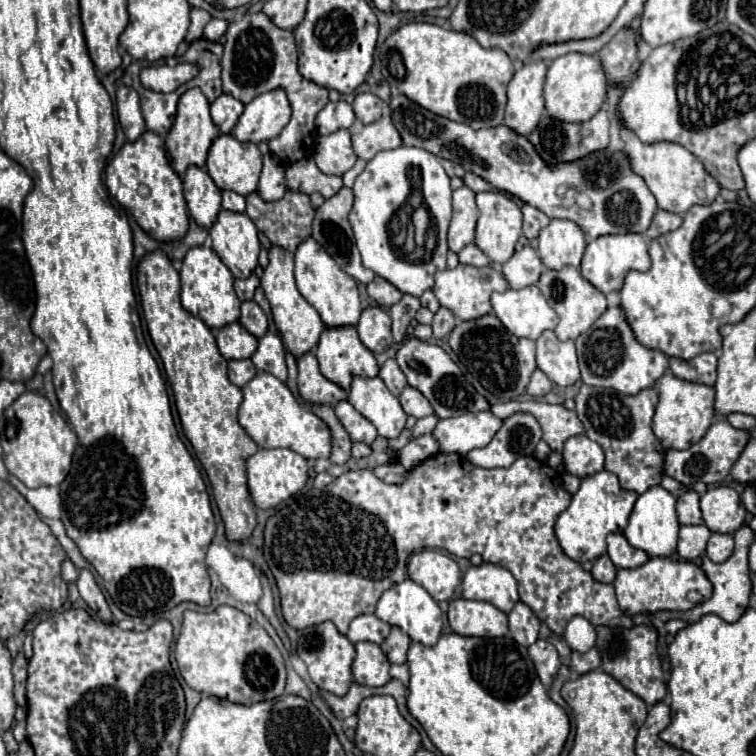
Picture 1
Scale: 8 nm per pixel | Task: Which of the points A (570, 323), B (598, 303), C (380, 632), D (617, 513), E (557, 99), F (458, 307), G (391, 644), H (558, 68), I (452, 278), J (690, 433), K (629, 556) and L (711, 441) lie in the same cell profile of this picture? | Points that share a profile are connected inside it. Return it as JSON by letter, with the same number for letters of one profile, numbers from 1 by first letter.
{"A":1,"B":1,"C":2,"D":3,"E":4,"F":5,"G":6,"H":4,"I":5,"J":7,"K":8,"L":9}

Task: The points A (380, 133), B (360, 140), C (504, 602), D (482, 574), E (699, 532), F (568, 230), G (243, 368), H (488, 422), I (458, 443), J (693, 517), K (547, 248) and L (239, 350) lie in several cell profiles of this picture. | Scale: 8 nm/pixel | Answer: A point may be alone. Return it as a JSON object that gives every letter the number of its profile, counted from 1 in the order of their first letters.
{"A":1,"B":1,"C":2,"D":2,"E":3,"F":4,"G":5,"H":6,"I":6,"J":7,"K":4,"L":8}

